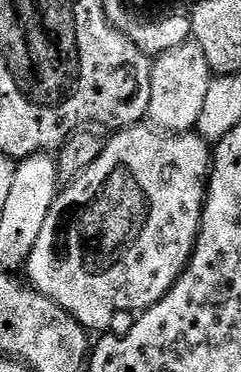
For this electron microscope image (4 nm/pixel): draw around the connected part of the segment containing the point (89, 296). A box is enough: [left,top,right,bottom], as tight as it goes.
[23,127,211,332]

